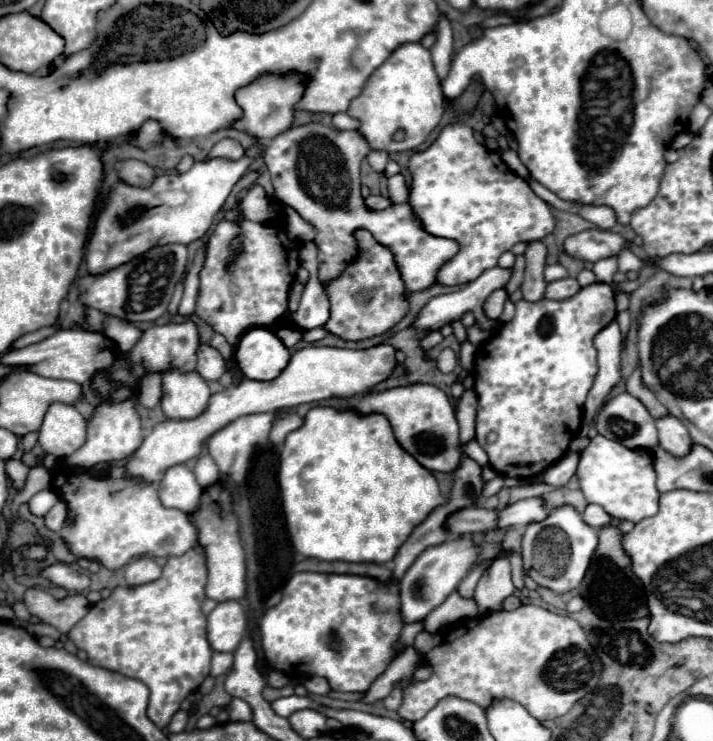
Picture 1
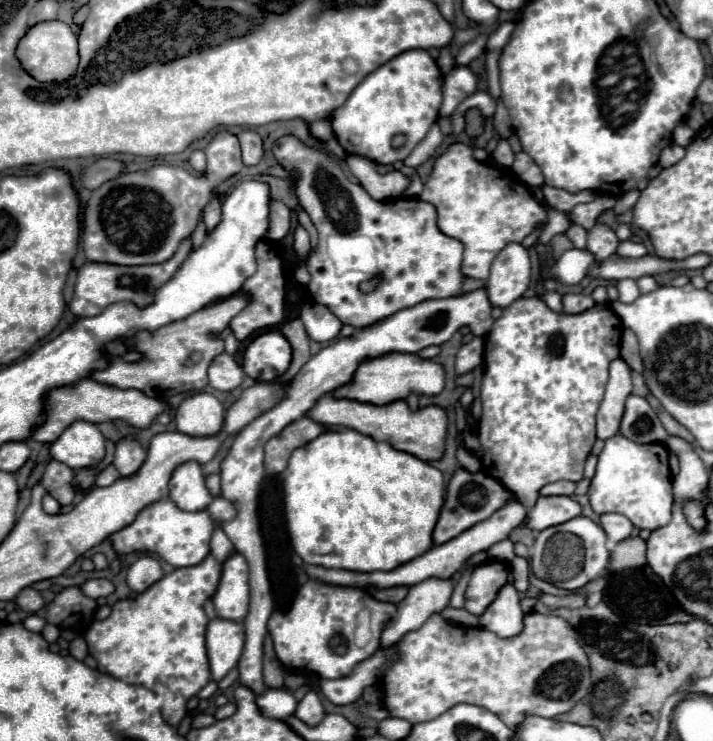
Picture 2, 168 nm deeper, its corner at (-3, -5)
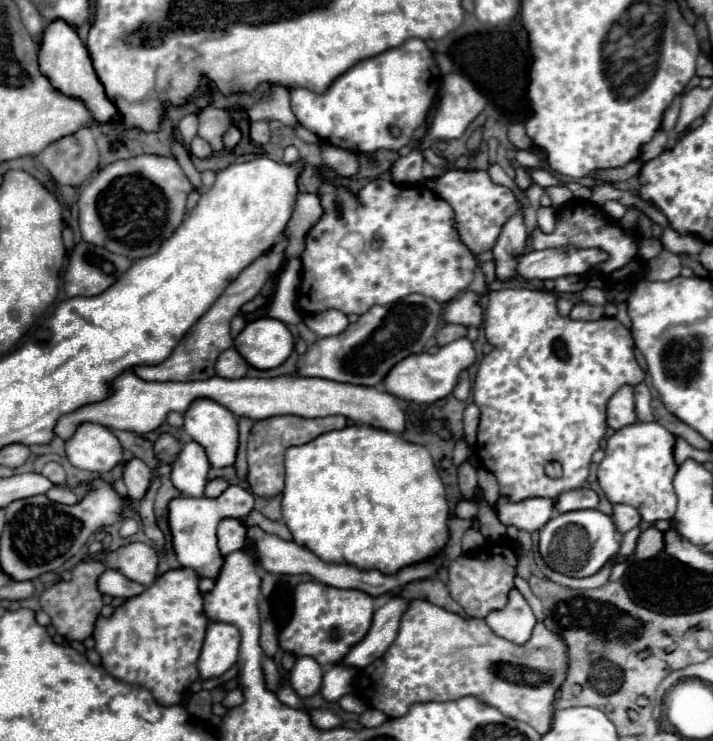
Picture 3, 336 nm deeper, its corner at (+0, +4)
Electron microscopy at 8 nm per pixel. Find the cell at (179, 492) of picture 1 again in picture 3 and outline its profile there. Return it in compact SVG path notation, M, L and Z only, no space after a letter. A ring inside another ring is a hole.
M189 440L171 468L171 482L183 496L203 496L207 484L209 460L197 442Z

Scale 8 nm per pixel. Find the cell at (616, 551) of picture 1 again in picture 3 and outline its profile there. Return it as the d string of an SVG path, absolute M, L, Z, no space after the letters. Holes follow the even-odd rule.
M645 528L637 540L635 560L649 560L663 550L663 532L655 528Z

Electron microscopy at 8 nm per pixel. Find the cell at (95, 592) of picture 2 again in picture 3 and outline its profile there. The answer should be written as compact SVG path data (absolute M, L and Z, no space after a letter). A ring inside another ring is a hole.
M105 570L97 578L97 588L101 594L109 594L109 596L117 596L117 598L131 598L131 596L137 596L145 590L145 586L125 578L117 570Z

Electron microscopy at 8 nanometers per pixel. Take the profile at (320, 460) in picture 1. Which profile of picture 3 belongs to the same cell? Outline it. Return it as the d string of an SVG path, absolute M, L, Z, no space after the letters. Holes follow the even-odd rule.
M345 426L341 430L331 430L325 432L321 436L317 436L315 440L301 444L301 446L291 446L285 452L285 488L283 488L283 502L281 502L281 516L287 524L287 528L293 534L293 540L305 548L309 548L313 554L317 554L321 560L325 562L347 562L347 564L355 564L361 570L371 570L377 568L385 574L393 574L403 566L427 560L435 554L441 554L441 550L447 544L449 532L447 532L447 520L449 520L449 504L445 500L445 488L443 482L437 474L437 468L431 460L431 454L413 442L403 440L399 434L393 432L385 432L385 430L377 430L371 426Z

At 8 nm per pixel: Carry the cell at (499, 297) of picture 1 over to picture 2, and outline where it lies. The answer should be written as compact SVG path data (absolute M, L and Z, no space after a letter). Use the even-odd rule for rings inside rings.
M508 243L494 259L486 281L494 307L508 307L530 287L530 255L522 243Z

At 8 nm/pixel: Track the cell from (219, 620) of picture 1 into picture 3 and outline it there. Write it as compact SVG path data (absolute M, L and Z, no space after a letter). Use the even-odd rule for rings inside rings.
M211 620L197 662L201 678L217 678L223 672L227 672L237 662L239 644L241 644L241 634L237 626Z

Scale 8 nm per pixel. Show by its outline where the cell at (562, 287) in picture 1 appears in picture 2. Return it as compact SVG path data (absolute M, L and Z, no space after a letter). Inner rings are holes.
M564 295L564 313L570 313L570 315L584 313L592 309L594 305L596 305L594 299L586 295Z

